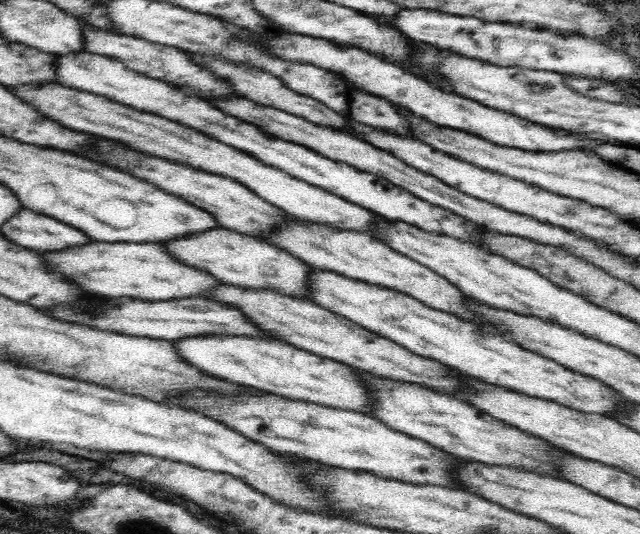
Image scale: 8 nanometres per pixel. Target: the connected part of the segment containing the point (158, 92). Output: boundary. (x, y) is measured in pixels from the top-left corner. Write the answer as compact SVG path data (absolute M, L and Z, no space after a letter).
M87 51L55 56L57 56L58 81L65 87L101 95L112 102L129 105L137 111L153 113L153 115L177 121L185 127L203 131L205 135L209 135L209 137L213 137L213 139L217 139L225 145L231 145L239 151L245 151L245 153L261 160L268 166L278 167L295 179L300 179L312 186L330 191L332 194L338 195L351 203L356 203L369 211L375 212L380 217L388 219L388 221L402 221L425 233L436 233L443 237L450 237L486 249L485 244L483 244L483 233L487 229L484 226L466 220L464 217L442 207L431 205L431 203L415 197L412 193L389 183L386 179L365 171L359 171L351 164L327 159L319 152L311 150L311 148L301 147L297 143L271 136L263 128L245 123L237 117L231 117L231 115L227 115L227 112L223 113L221 109L215 109L212 102L199 99L196 95L189 94L187 91L175 88L163 81L150 79L136 71L129 71L120 61L112 58L95 55Z

